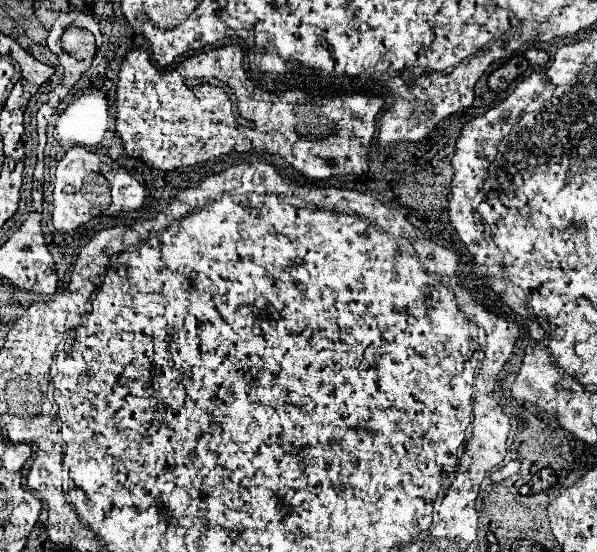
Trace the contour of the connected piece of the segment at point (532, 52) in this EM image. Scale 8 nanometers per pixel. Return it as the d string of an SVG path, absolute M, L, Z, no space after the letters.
M528 48L526 50L526 60L530 62L530 64L538 64L538 66L542 66L542 64L546 64L548 62L548 52L546 50L542 50L542 48Z

